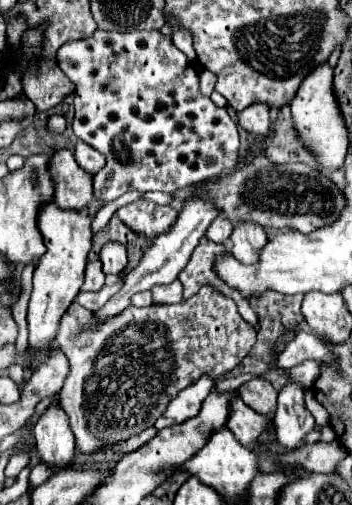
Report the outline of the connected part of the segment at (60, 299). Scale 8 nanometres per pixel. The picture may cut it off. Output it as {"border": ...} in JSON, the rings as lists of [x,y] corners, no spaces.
{"border":[[[54,202],[40,206],[38,230],[44,238],[46,254],[40,258],[40,262],[34,268],[34,290],[28,304],[28,328],[30,328],[30,344],[32,344],[30,348],[34,350],[52,344],[62,314],[68,310],[68,304],[80,292],[80,286],[84,282],[86,256],[92,246],[90,224],[92,220],[86,212],[64,210]]]}

